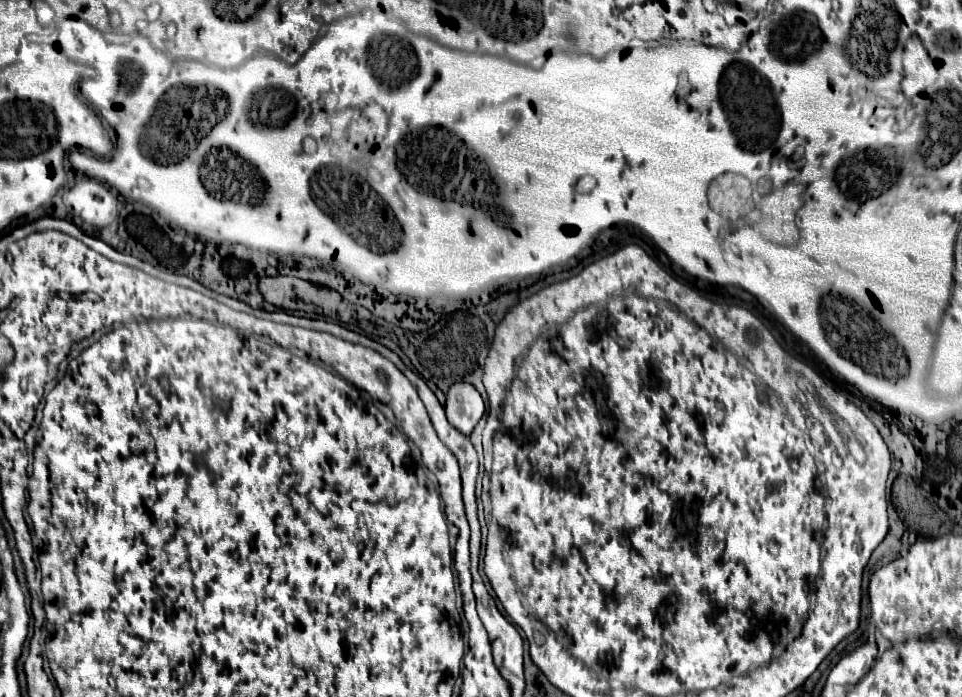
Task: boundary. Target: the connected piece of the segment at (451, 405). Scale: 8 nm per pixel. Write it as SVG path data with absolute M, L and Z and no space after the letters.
M453 384L447 392L445 412L451 426L469 436L485 412L481 394L471 384Z

